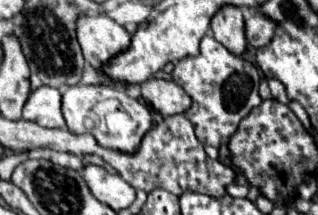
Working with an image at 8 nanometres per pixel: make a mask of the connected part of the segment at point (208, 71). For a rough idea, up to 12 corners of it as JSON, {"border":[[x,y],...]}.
{"border":[[212,36],[172,78],[198,140],[228,144],[256,104],[258,70]]}

